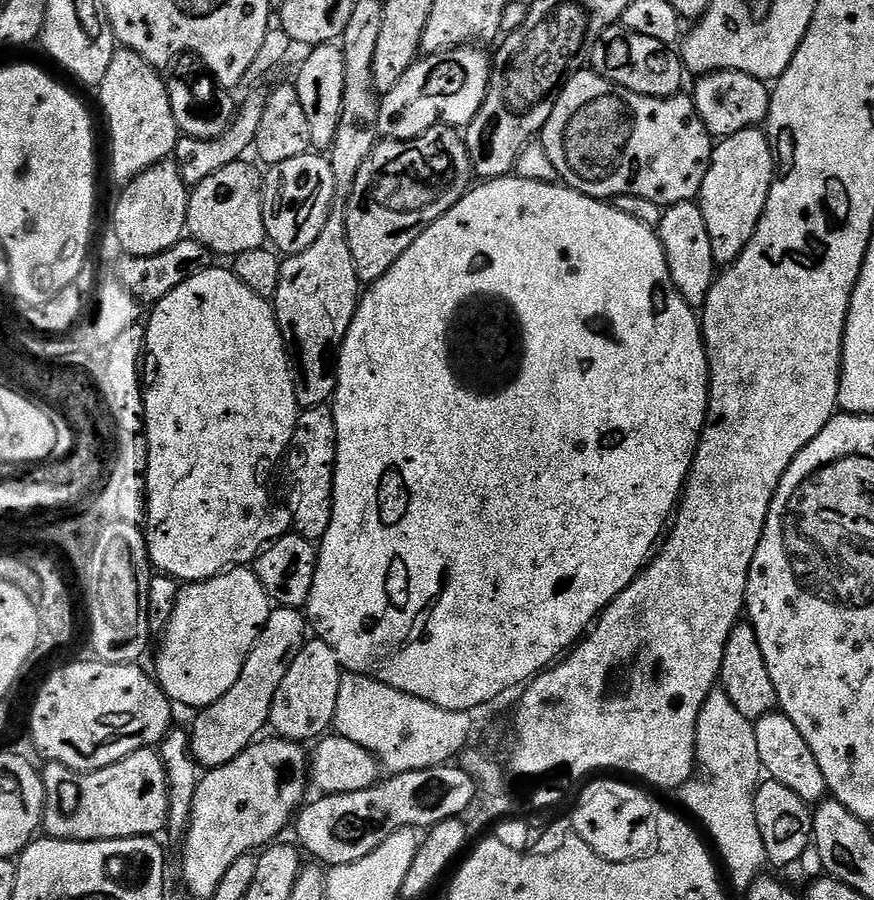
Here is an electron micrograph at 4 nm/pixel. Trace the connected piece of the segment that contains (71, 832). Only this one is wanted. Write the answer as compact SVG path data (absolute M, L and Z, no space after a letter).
M155 747L142 748L134 750L128 757L122 758L120 761L114 762L113 765L108 765L102 769L94 769L92 772L76 772L68 769L64 765L45 763L42 768L42 775L44 778L44 819L42 821L42 828L45 833L53 840L81 840L84 844L88 844L91 840L125 840L126 838L134 838L135 836L147 836L149 838L159 837L159 832L163 833L168 827L168 811L170 810L170 798L168 797L168 783L166 782L166 766L162 766L162 758L159 751Z

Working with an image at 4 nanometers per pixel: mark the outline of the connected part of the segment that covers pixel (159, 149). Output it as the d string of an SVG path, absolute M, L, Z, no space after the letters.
M120 46L100 83L98 95L108 119L108 140L112 143L112 176L119 182L133 180L176 151L178 131L171 113L168 85L160 76L163 75L145 58Z

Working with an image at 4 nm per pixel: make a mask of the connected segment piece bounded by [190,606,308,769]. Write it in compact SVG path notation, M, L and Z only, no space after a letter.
M278 606L272 610L254 649L246 658L238 682L218 702L195 715L194 730L190 732L191 752L199 767L210 769L225 765L255 743L271 721L274 694L278 692L286 670L307 640L308 623L301 609Z

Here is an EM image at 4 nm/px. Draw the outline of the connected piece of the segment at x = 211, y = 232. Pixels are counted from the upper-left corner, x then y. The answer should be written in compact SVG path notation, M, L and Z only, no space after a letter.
M235 160L230 166L222 166L218 174L210 174L206 182L195 185L188 197L187 235L208 248L217 257L235 258L238 254L246 254L246 250L265 247L268 240L264 225L264 177L255 163L254 165L248 163L244 160Z

